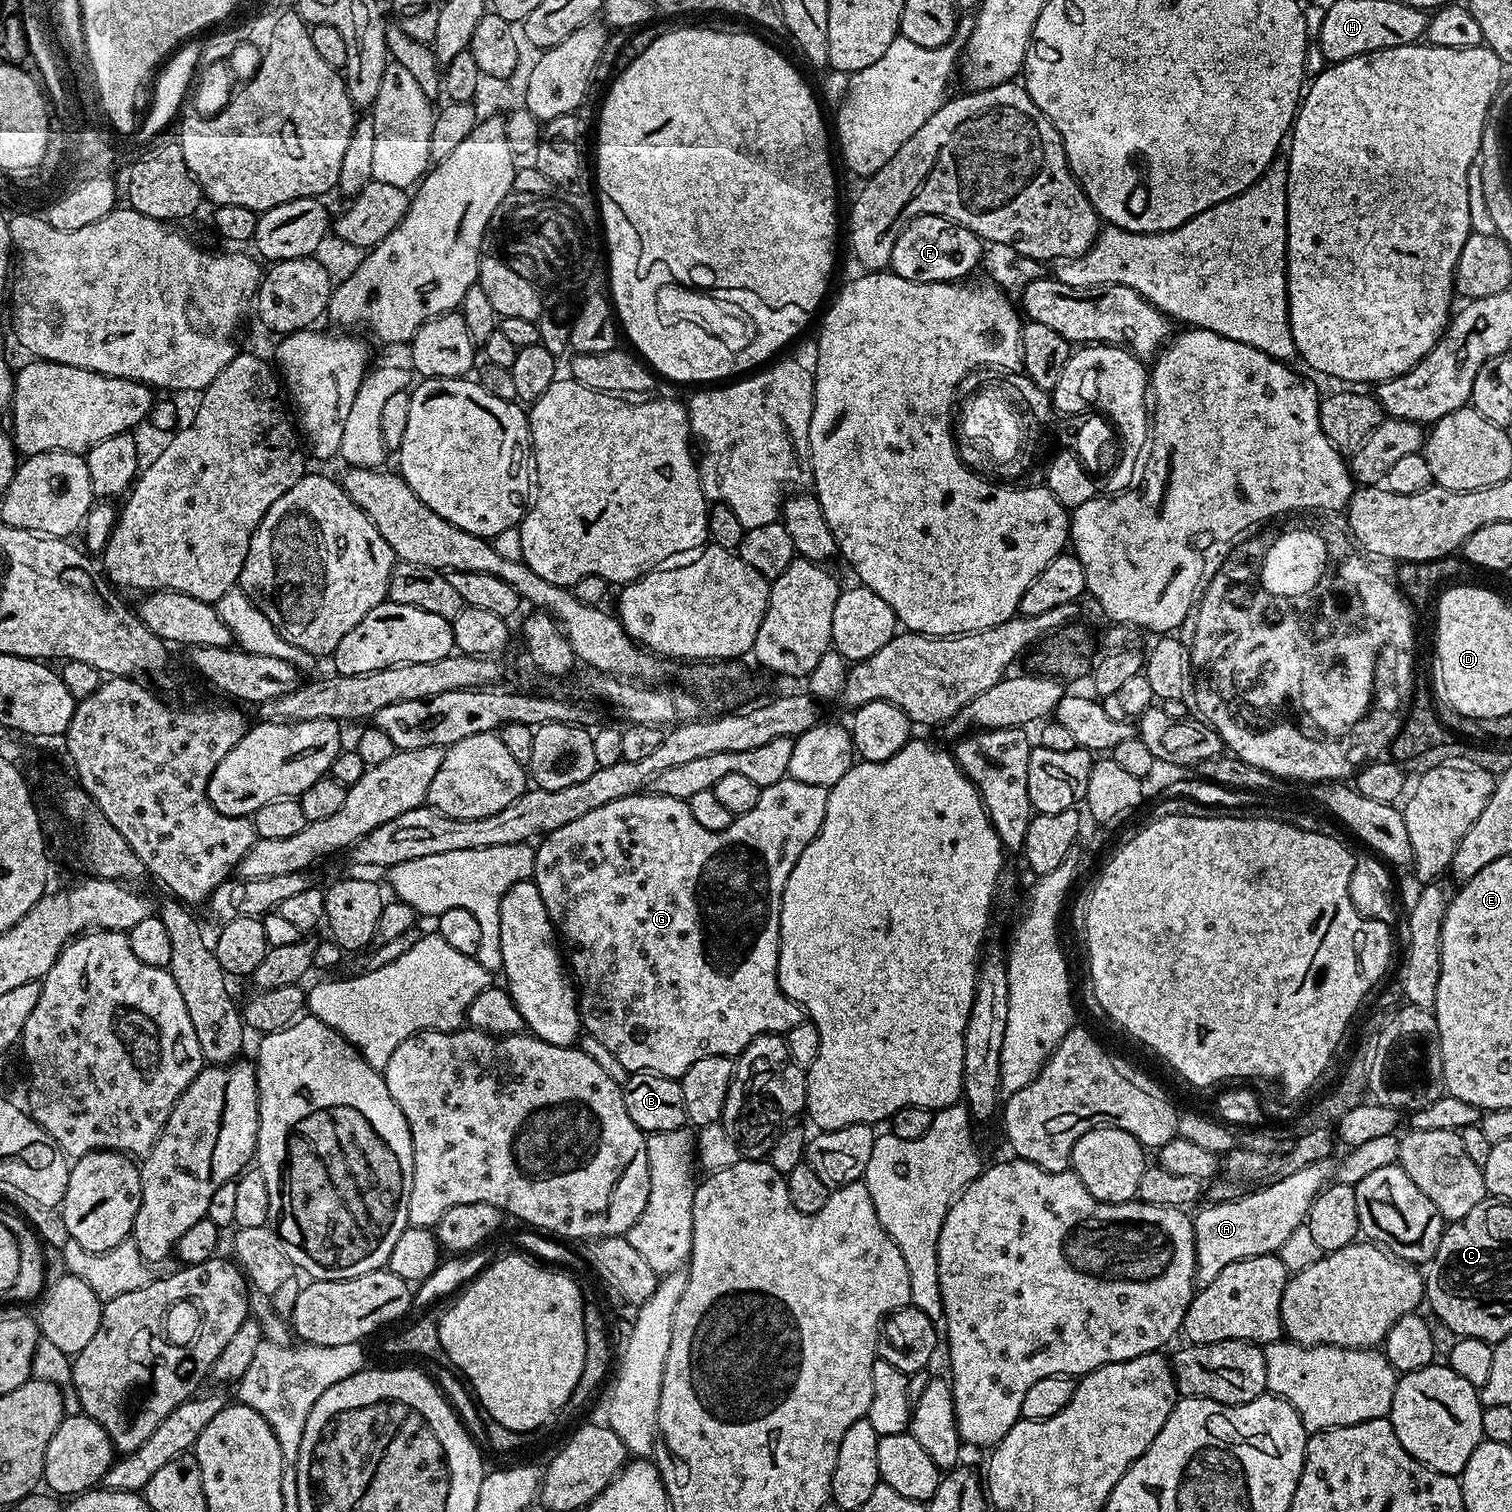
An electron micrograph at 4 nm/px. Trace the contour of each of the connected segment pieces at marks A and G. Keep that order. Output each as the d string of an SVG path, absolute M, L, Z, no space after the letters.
M1319 1159L1315 1164L1289 1171L1284 1178L1234 1200L1220 1204L1209 1203L1192 1216L1194 1246L1196 1247L1196 1279L1200 1288L1210 1286L1226 1266L1242 1258L1267 1256L1277 1253L1297 1226L1305 1223L1317 1193L1336 1174L1335 1159Z
M785 778L774 782L774 786L761 788L758 806L754 806L754 810L735 817L726 830L715 832L701 826L694 814L690 814L690 806L683 800L655 794L637 794L618 798L618 802L606 802L606 806L598 806L598 810L582 814L582 818L574 818L574 822L558 826L558 830L549 832L535 845L536 857L532 863L531 879L536 881L542 902L546 902L553 928L562 937L566 960L578 989L583 1031L598 1038L598 1042L602 1042L602 1046L606 1046L606 1050L610 1050L610 1054L614 1054L614 1058L618 1058L618 1062L622 1062L630 1074L653 1072L659 1076L679 1078L686 1074L686 1070L690 1070L690 1066L694 1066L694 1062L698 1062L698 1058L735 1058L742 1050L746 1050L746 1046L750 1046L750 1042L754 1042L754 1038L767 1032L787 1034L806 1019L804 1009L784 994L778 982L780 907L782 890L786 890L786 878L790 878L790 870L794 870L794 862L798 862L802 850L806 850L806 846L810 846L818 834L826 818L827 801L827 788Z

